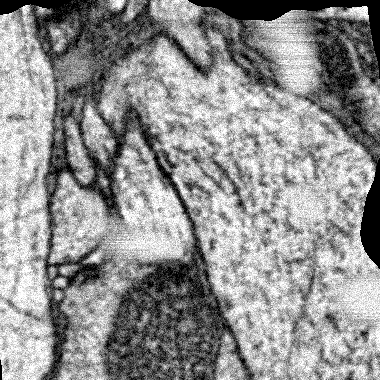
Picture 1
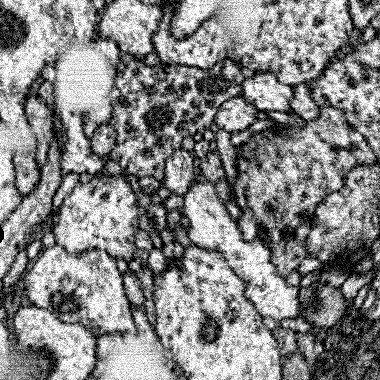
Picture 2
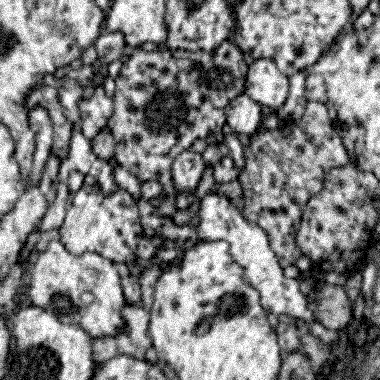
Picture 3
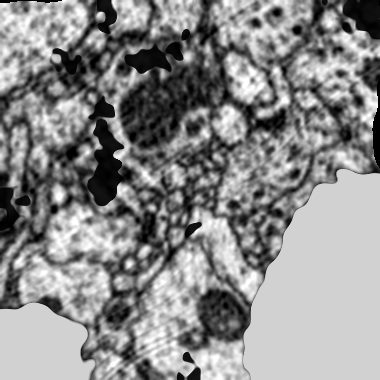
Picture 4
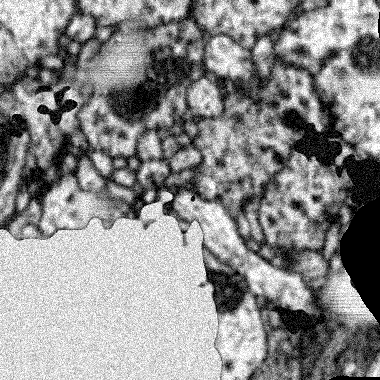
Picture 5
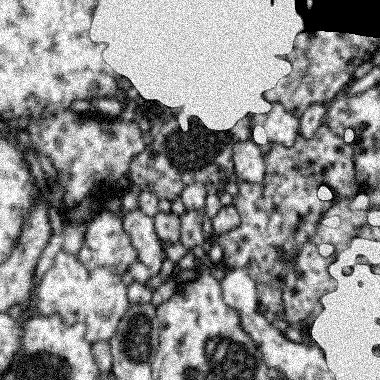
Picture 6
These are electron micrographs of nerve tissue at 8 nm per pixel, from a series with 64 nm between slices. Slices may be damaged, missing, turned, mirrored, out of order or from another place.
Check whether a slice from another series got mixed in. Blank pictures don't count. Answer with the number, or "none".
1

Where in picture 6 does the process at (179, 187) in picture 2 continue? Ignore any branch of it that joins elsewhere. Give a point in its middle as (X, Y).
(194, 197)

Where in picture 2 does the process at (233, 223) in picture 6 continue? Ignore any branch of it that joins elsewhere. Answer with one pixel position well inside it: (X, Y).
(212, 168)

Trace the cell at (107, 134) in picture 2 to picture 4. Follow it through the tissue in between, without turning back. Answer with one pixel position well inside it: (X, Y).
(85, 159)

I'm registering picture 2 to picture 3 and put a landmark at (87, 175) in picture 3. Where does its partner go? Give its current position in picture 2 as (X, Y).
(86, 176)

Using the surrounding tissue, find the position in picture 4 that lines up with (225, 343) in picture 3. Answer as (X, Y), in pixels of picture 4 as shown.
(227, 359)

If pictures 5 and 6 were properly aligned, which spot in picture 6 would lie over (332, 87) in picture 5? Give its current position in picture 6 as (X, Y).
(365, 161)

